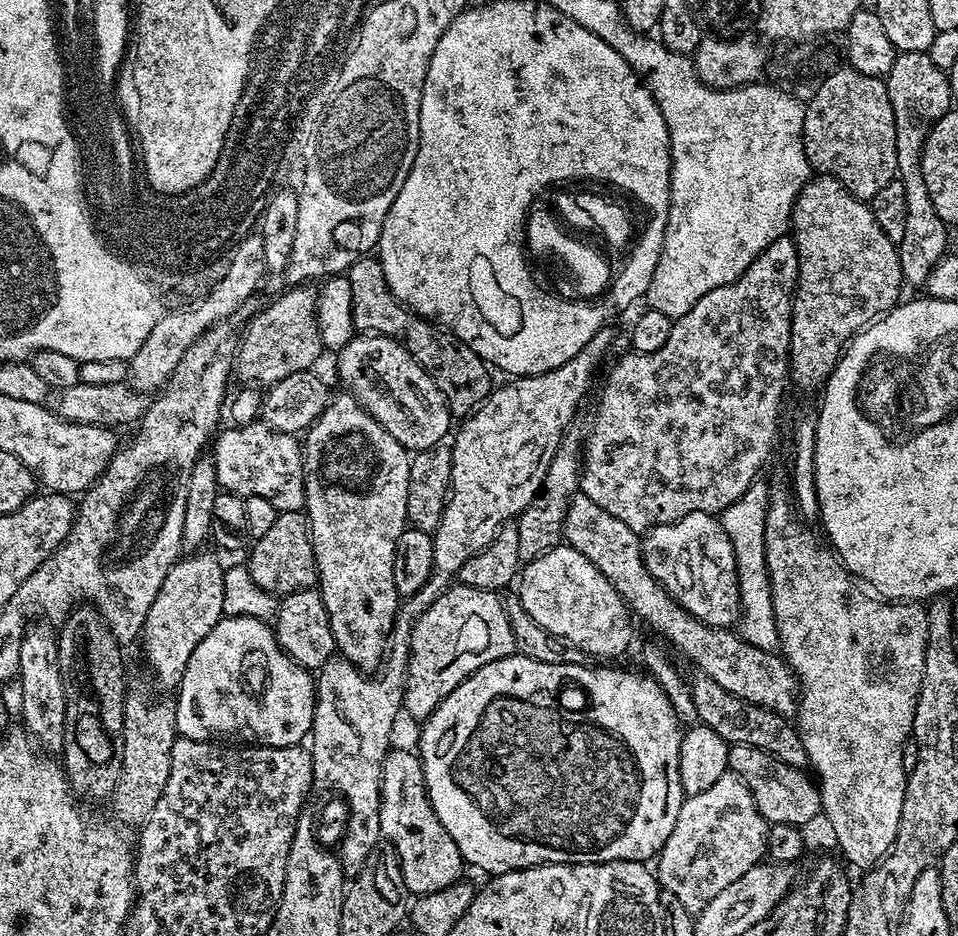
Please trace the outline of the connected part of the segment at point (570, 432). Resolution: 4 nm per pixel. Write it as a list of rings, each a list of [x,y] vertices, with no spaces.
[[[577,414],[558,442],[558,450],[550,462],[550,470],[546,470],[546,478],[534,494],[530,506],[522,510],[515,521],[518,530],[518,554],[521,561],[527,562],[546,554],[551,548],[561,547],[564,540],[564,523],[566,510],[570,506],[574,493],[580,487],[580,474],[584,459],[584,441],[588,435],[589,425],[583,415]]]

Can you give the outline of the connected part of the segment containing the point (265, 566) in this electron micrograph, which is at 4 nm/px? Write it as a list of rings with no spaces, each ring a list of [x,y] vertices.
[[[303,511],[281,512],[274,526],[251,545],[246,567],[254,582],[271,596],[283,598],[291,592],[313,587],[317,583],[316,559],[312,549],[312,533],[308,531],[308,518]]]

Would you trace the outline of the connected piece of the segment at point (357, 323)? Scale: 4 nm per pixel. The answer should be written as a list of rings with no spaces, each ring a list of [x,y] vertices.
[[[369,254],[360,260],[354,261],[346,273],[350,282],[350,295],[354,302],[354,326],[360,334],[372,334],[385,336],[391,340],[397,340],[404,348],[430,374],[434,386],[442,394],[449,413],[453,417],[467,418],[473,411],[484,403],[486,397],[494,391],[492,384],[493,373],[484,359],[470,346],[466,346],[453,332],[431,320],[424,319],[417,312],[412,312],[404,304],[401,304],[390,290],[390,286],[384,277],[384,271],[379,259]]]

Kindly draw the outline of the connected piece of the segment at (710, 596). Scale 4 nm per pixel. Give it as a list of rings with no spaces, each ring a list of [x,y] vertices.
[[[695,512],[686,514],[686,518],[678,518],[669,524],[660,524],[656,528],[650,528],[642,536],[642,551],[644,554],[644,565],[646,570],[650,570],[653,578],[659,582],[679,604],[686,609],[694,618],[698,618],[702,623],[710,625],[712,628],[731,629],[740,619],[740,591],[738,590],[738,570],[736,569],[736,559],[734,558],[734,546],[730,546],[730,538],[726,534],[724,527],[720,525],[719,519],[710,512]]]

